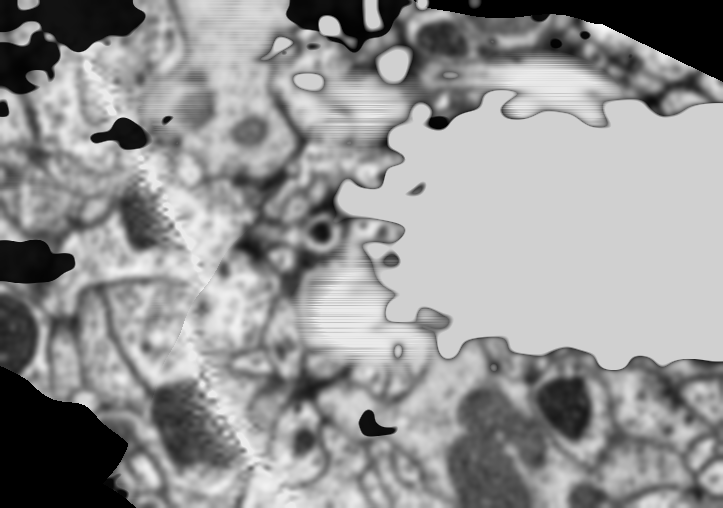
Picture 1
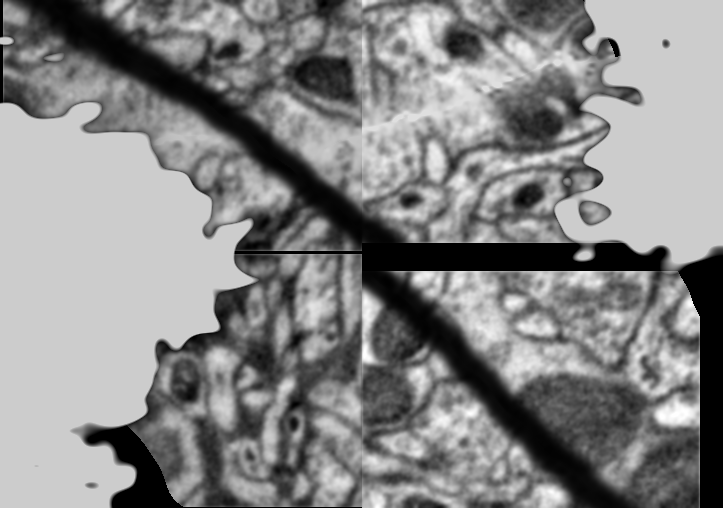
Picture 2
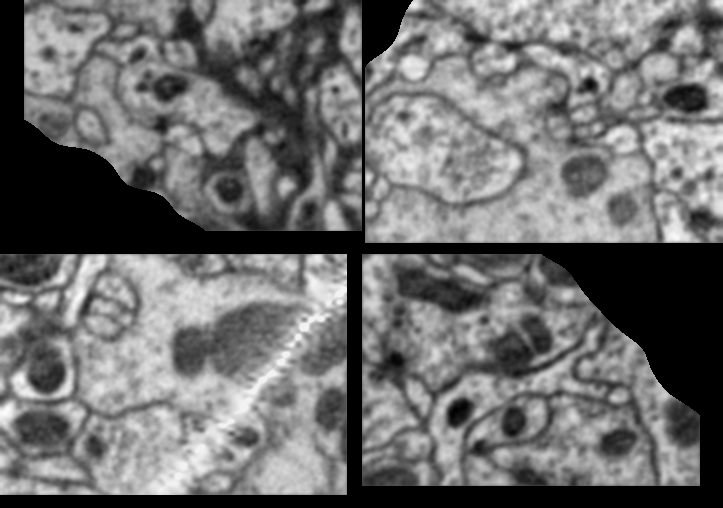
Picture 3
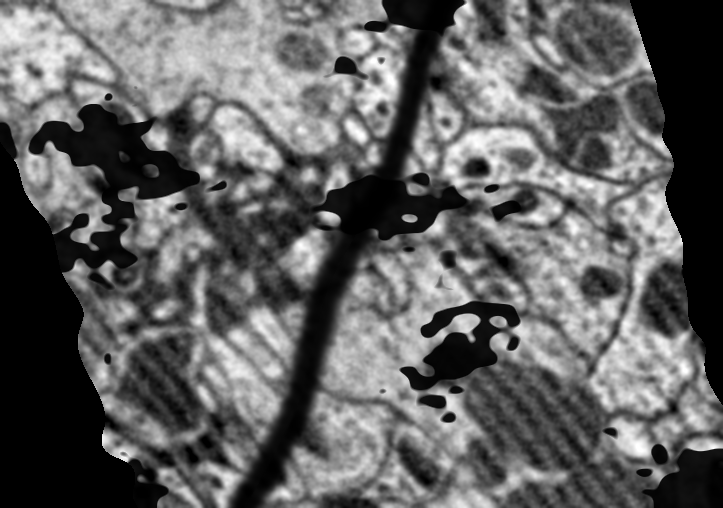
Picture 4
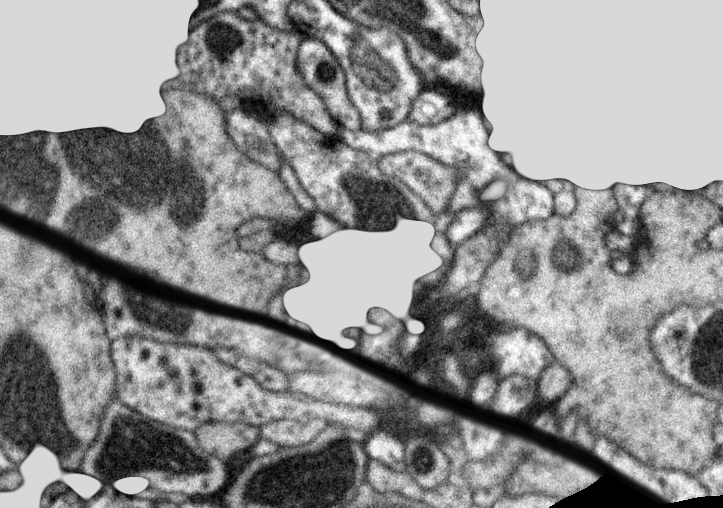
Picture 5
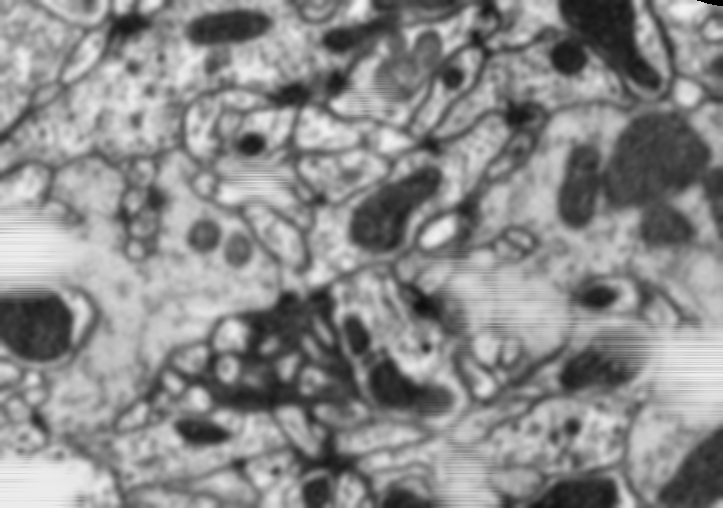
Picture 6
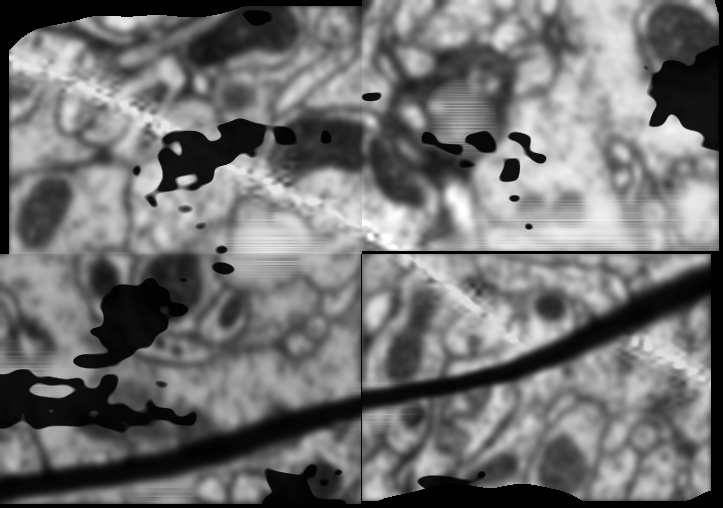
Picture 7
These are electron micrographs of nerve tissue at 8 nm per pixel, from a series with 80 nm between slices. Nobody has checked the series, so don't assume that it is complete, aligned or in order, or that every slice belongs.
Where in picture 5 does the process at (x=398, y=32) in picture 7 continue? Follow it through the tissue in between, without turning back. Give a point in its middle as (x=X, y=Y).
(x=480, y=442)

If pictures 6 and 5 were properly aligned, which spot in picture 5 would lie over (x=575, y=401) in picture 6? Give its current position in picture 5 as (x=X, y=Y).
(x=176, y=346)

